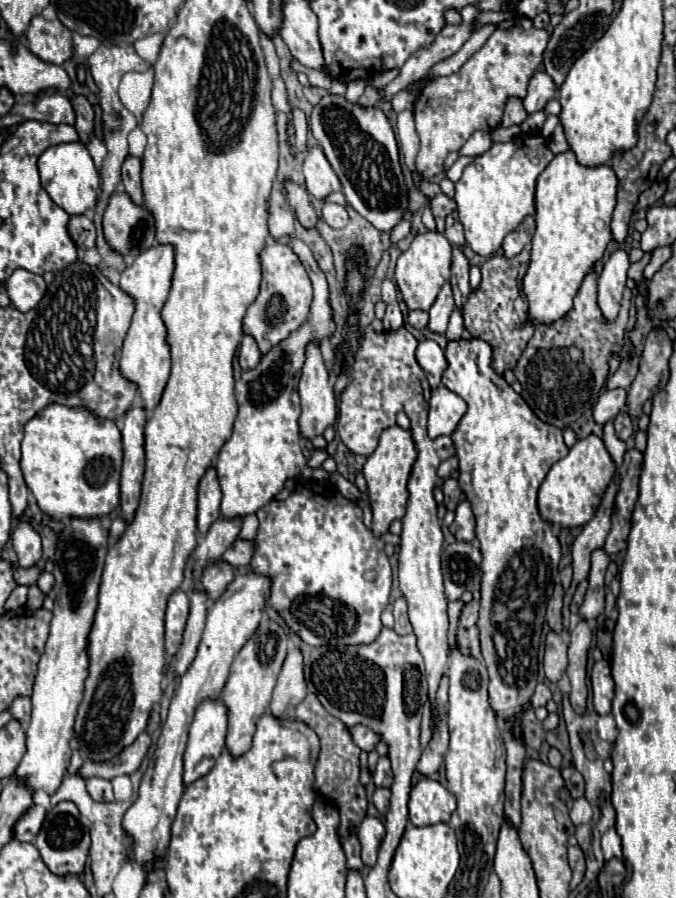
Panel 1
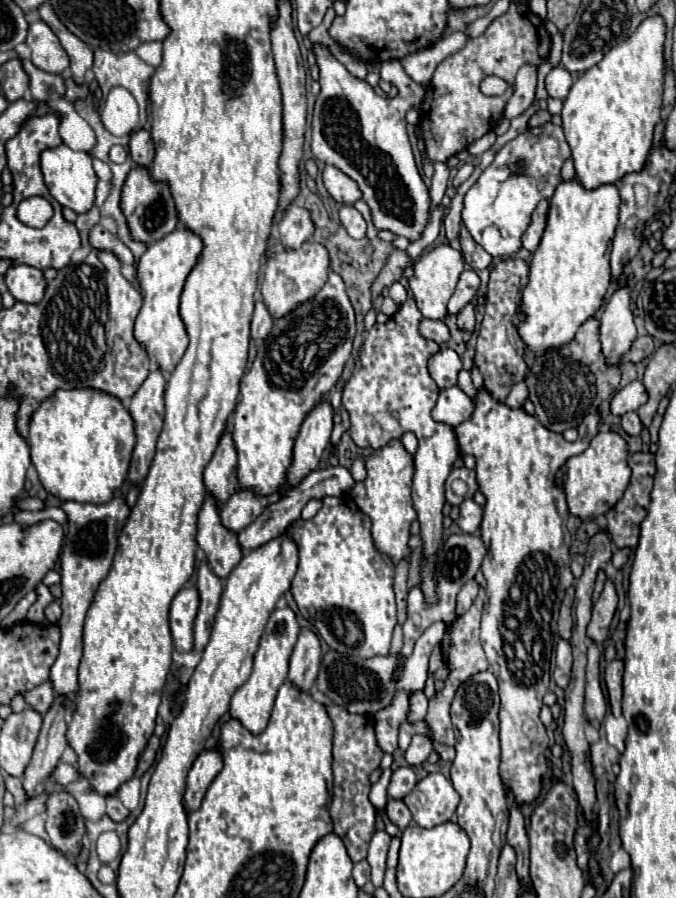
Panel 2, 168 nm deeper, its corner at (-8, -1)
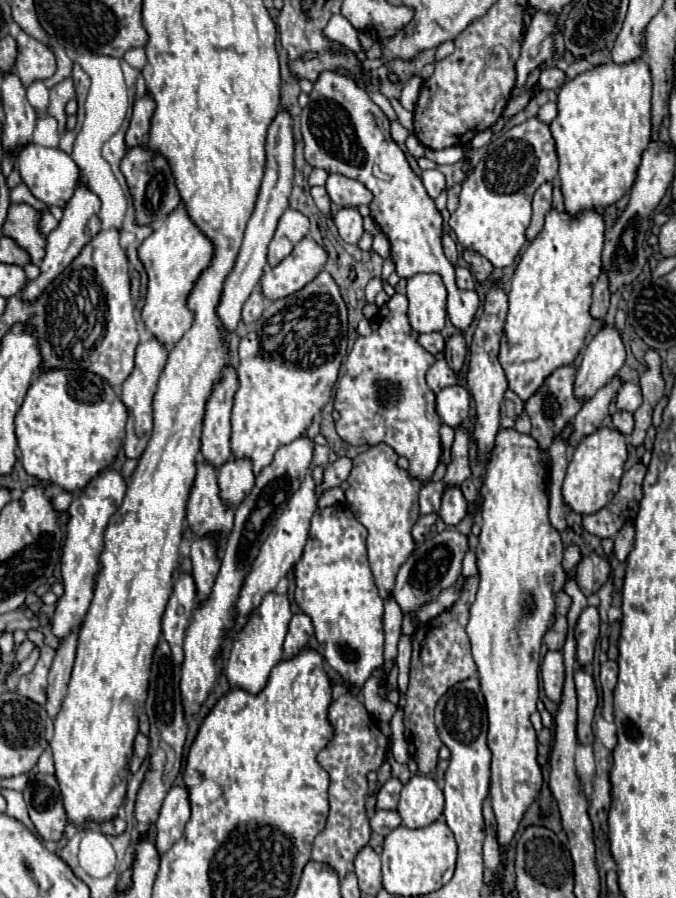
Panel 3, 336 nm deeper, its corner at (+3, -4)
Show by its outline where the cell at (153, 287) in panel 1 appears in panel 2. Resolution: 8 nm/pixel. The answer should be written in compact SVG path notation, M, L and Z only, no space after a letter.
M178 225L170 235L164 235L158 243L148 247L138 263L144 305L136 319L134 333L162 371L172 371L188 347L188 333L180 317L180 293L184 289L186 277L198 263L202 247L202 239L194 231Z

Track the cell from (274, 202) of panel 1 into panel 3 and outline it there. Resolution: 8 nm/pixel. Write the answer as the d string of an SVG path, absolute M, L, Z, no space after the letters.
M287 208L279 218L275 236L269 244L269 254L267 254L269 266L275 266L283 258L287 258L293 246L307 236L307 230L309 230L309 218L293 208Z

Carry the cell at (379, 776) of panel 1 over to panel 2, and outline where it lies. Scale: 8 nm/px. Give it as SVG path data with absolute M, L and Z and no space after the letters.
M398 767L392 773L390 787L388 787L388 797L390 799L404 799L404 795L416 785L416 775L412 767Z

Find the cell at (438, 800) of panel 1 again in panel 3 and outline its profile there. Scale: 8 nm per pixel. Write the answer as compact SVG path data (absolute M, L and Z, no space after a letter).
M415 774L401 790L397 812L407 828L425 828L443 814L443 792L431 776Z

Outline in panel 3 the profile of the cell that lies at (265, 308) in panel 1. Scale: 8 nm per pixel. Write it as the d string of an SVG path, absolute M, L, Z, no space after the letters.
M303 238L293 252L261 276L261 292L267 300L281 300L307 286L325 266L327 252L311 238Z

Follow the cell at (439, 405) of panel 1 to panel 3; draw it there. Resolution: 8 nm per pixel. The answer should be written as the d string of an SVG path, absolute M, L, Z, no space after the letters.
M459 384L443 388L437 394L435 408L437 408L437 414L439 414L441 422L455 428L469 416L469 410L471 410L469 392L465 388L461 388Z

